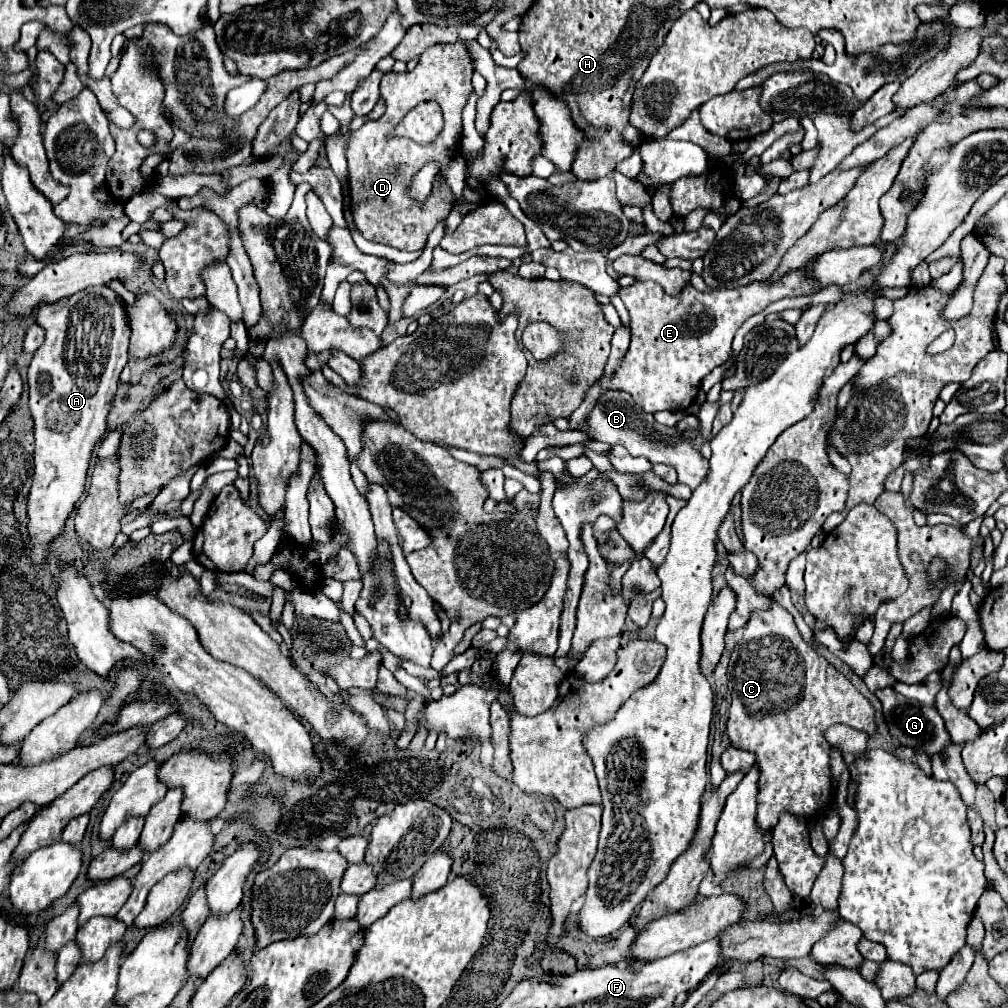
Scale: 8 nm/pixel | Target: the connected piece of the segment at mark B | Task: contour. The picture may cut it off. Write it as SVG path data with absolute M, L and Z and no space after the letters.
M606 391L588 413L582 429L586 433L592 433L590 437L596 441L624 445L632 457L646 457L652 465L672 465L678 471L678 483L684 483L690 489L696 489L708 473L708 461L702 459L700 451L696 451L684 435L680 435L674 427L664 427L656 423L654 417L650 413L644 413L624 391Z

